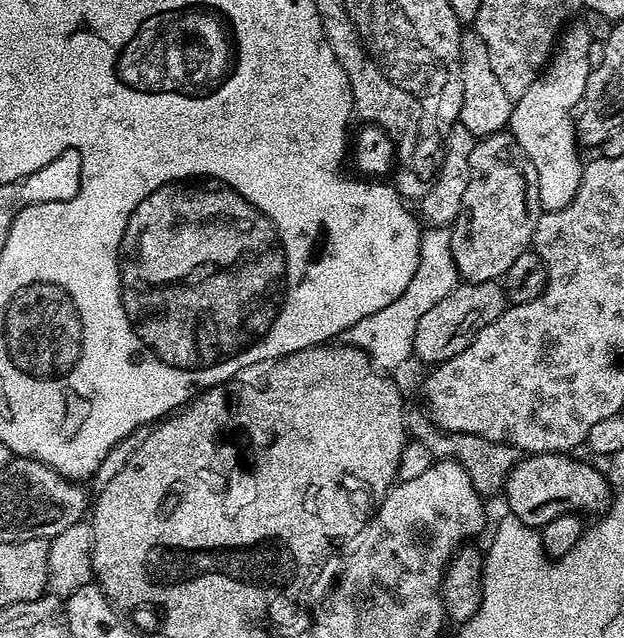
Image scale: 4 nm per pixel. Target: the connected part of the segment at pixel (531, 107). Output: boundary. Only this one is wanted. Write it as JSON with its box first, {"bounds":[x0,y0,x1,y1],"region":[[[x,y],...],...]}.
{"bounds":[509,21,592,211],"region":[[[575,21],[570,24],[560,34],[554,52],[543,72],[525,89],[525,93],[520,99],[514,100],[511,109],[511,122],[509,130],[512,137],[525,149],[529,161],[533,161],[533,169],[537,169],[537,193],[539,194],[539,206],[543,211],[556,211],[565,209],[573,197],[577,197],[577,189],[583,180],[584,160],[579,159],[581,144],[575,137],[575,106],[581,101],[585,93],[587,84],[587,50],[592,42],[589,29],[581,21]]]}

